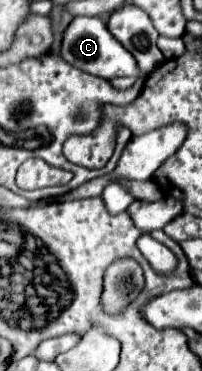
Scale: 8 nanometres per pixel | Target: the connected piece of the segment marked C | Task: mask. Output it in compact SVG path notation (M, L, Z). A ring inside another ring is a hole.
M76 16L64 32L60 56L68 64L72 64L72 66L76 66L76 68L80 68L88 74L100 76L104 80L112 80L112 78L118 78L118 76L142 78L142 72L138 70L138 64L134 62L134 56L122 44L118 44L118 40L114 40L114 36L108 32L106 22L102 18Z

